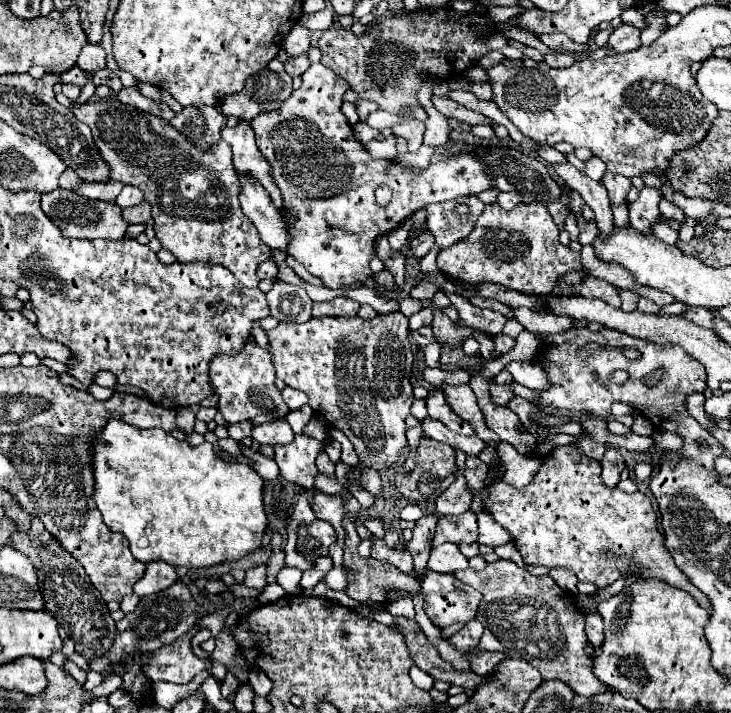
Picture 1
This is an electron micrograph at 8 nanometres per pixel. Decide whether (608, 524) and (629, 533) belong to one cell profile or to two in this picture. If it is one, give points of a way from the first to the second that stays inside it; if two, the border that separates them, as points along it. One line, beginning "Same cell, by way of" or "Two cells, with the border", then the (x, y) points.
Same cell, by way of (619, 535)

